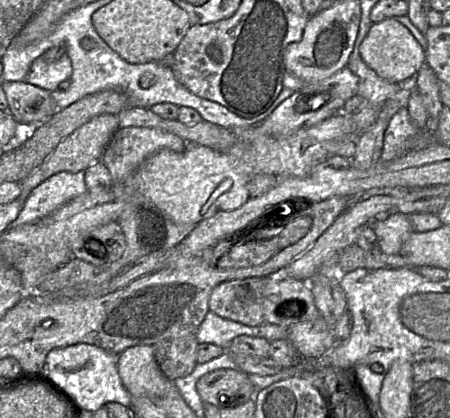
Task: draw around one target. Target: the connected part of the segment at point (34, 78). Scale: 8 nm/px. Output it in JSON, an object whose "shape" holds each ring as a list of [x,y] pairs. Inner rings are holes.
{"shape":[[[66,53],[52,63],[47,63],[41,57],[35,59],[25,81],[51,92],[57,89],[60,82],[69,80],[71,75],[71,60]]]}

